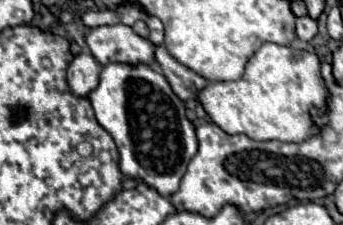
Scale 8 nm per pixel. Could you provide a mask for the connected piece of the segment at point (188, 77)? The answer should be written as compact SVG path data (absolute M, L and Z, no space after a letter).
M163 45L155 47L155 59L157 59L163 75L167 77L173 93L179 99L187 101L187 99L195 97L197 91L201 91L207 85L207 81L201 75L197 75L195 71L181 65L177 59L173 59Z

